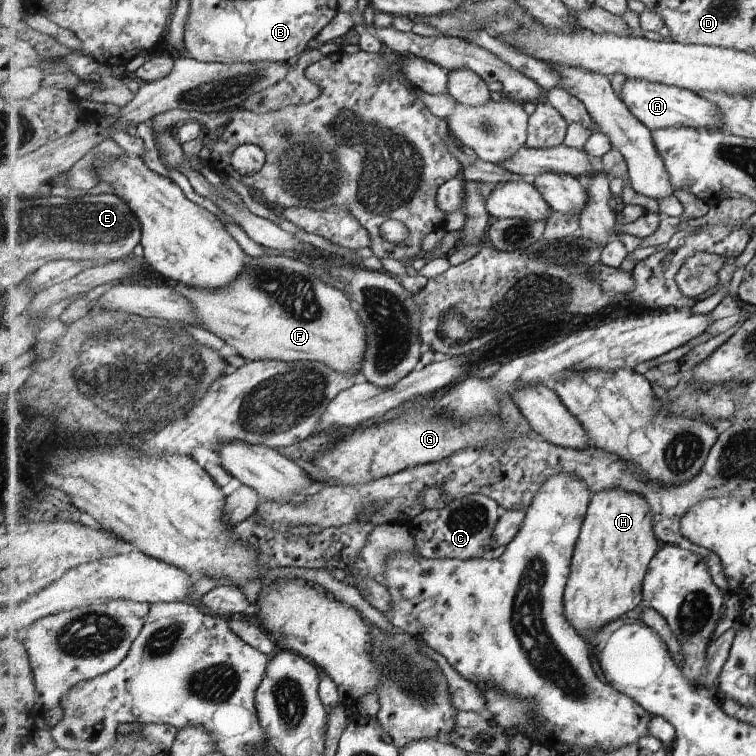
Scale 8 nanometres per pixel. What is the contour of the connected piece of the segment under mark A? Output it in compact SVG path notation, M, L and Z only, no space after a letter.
M626 79L619 93L625 105L652 132L668 127L692 127L695 129L723 130L722 108L699 94L678 87L649 83L645 80Z

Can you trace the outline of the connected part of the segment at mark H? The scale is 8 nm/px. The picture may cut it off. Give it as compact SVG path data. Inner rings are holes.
M622 489L603 490L593 494L582 532L574 549L570 583L564 596L567 621L583 639L593 639L604 627L621 619L629 610L643 602L643 582L651 560L660 550L661 543L654 532L654 521L647 500L639 494Z

